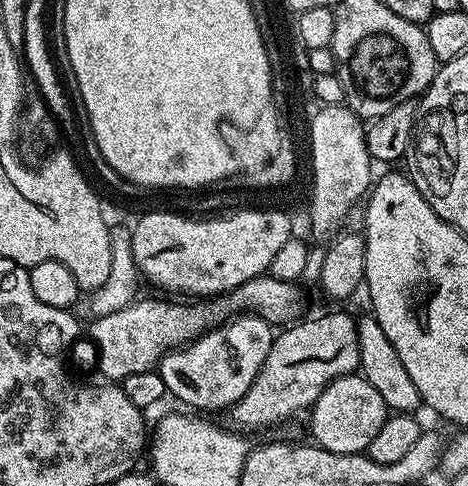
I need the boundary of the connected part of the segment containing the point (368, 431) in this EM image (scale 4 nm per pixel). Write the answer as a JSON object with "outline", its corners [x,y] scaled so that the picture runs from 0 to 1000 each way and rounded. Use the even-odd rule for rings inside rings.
{"outline":[[[769,765],[716,778],[703,794],[694,794],[688,815],[667,829],[665,852],[665,907],[716,934],[780,932],[791,905],[808,897],[816,872],[833,858],[829,835],[806,800]]]}

